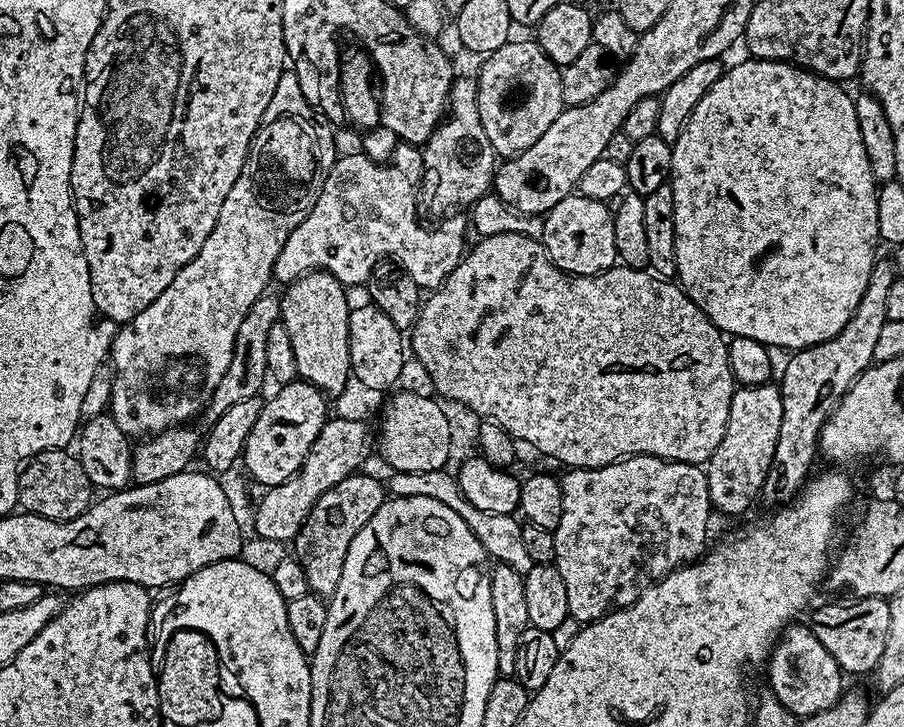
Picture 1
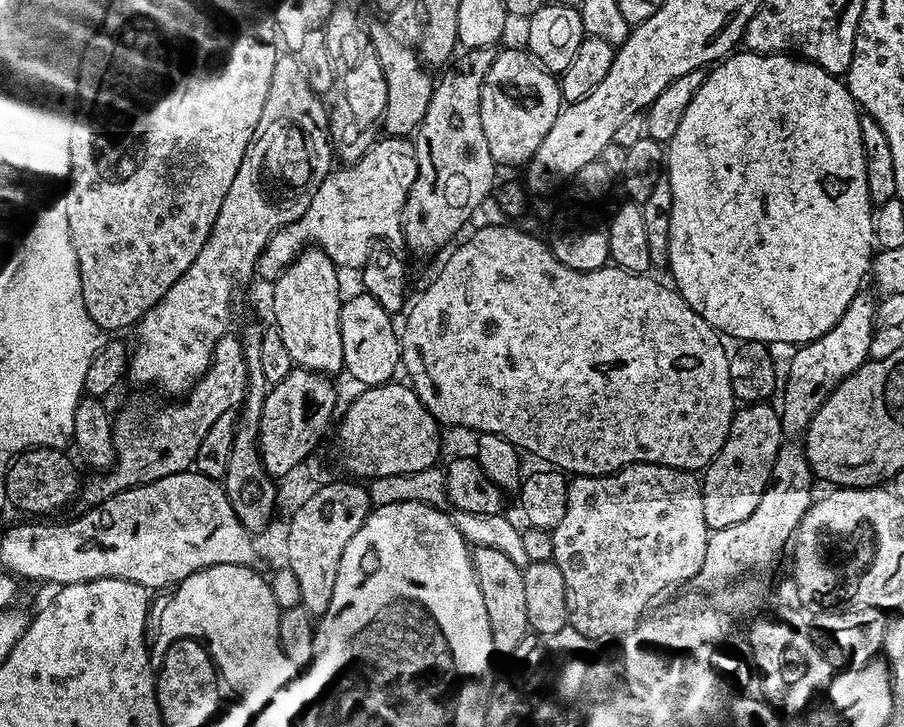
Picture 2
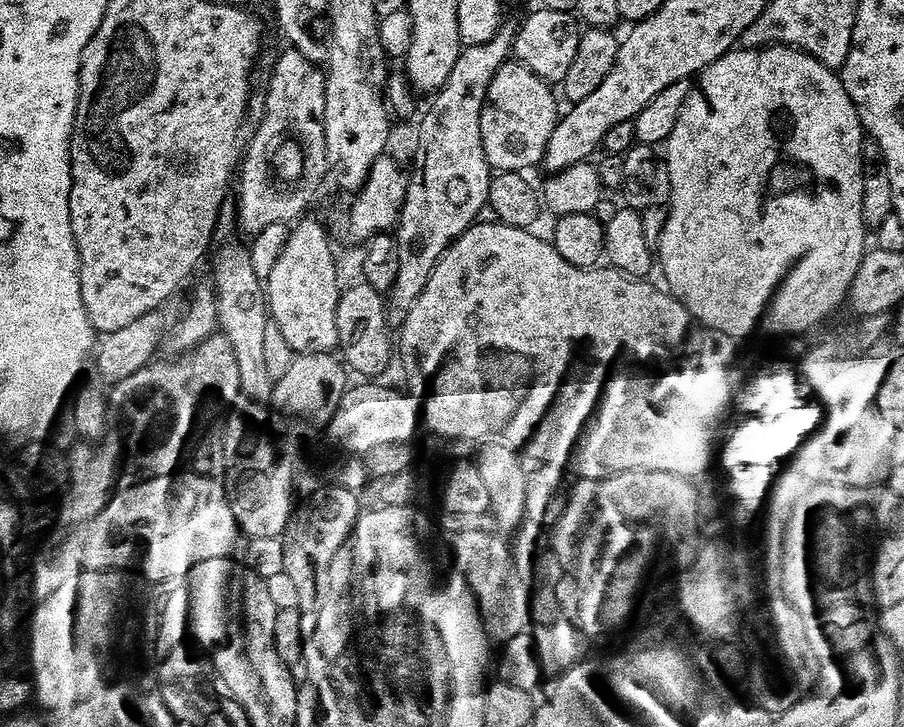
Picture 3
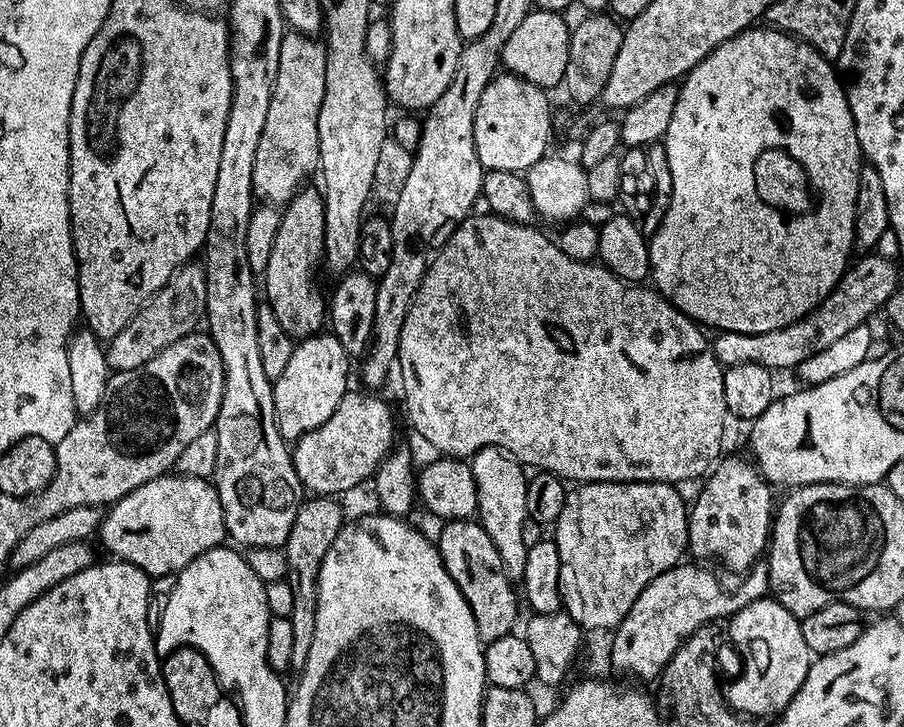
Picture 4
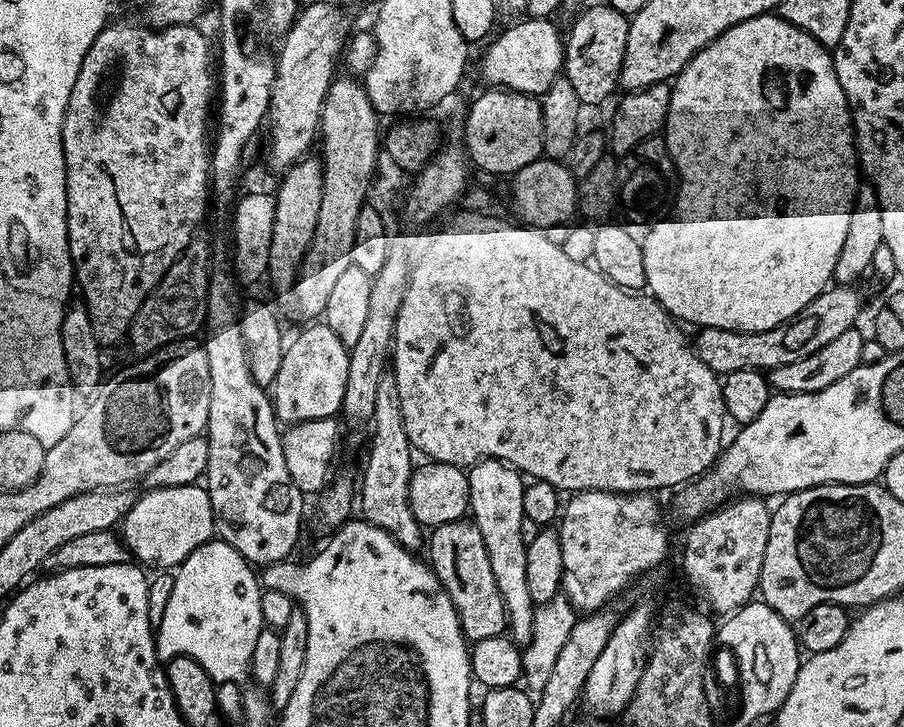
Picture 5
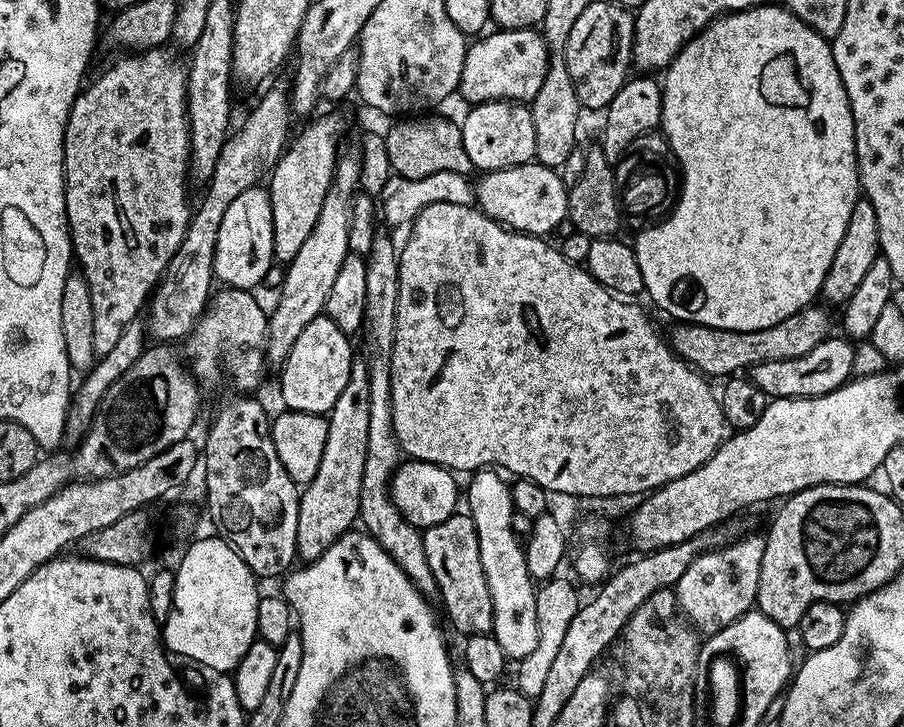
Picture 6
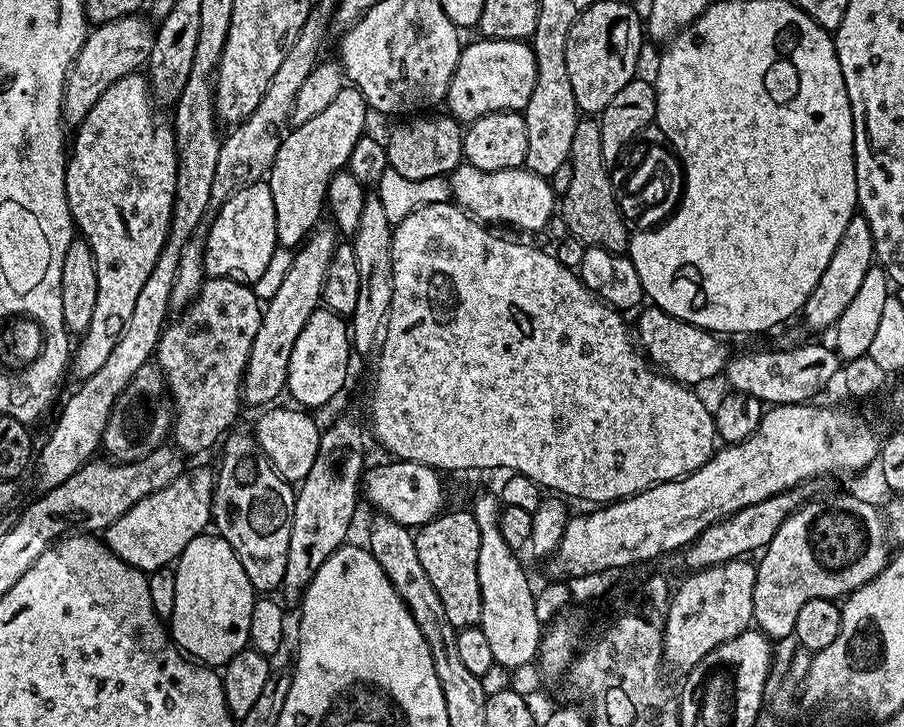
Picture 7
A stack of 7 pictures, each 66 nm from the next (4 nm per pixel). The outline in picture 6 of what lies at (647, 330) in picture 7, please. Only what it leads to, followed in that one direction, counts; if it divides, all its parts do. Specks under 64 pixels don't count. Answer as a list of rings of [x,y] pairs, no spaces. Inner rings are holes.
[[[797,308],[790,318],[778,322],[778,326],[766,326],[766,330],[722,330],[705,324],[673,323],[670,343],[680,359],[705,377],[727,378],[752,370],[756,364],[799,358],[813,350],[830,336],[828,316],[820,308]]]

